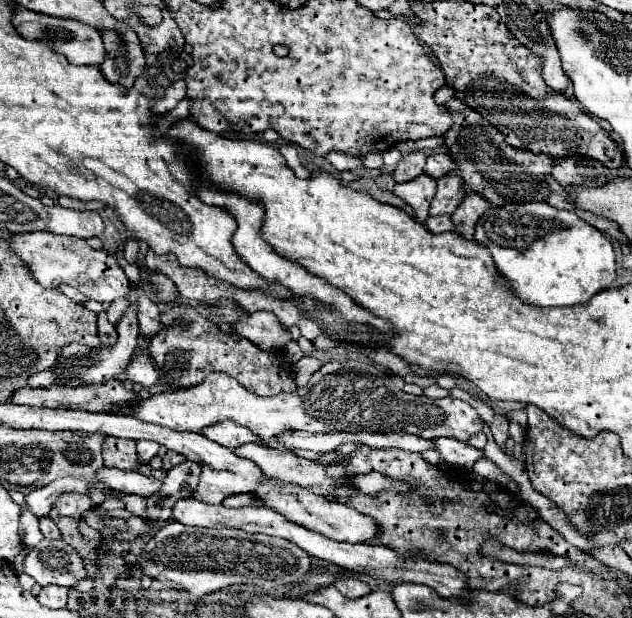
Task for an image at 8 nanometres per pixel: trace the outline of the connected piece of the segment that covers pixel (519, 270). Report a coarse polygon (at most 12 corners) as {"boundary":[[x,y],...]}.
{"boundary":[[487,209],[475,227],[521,301],[587,303],[611,241],[575,211]]}

